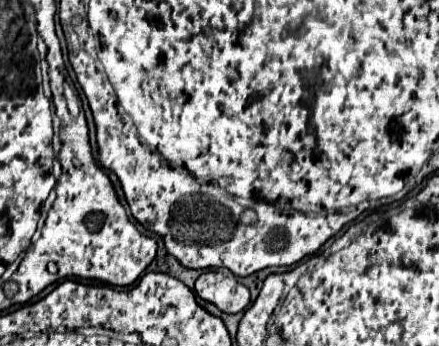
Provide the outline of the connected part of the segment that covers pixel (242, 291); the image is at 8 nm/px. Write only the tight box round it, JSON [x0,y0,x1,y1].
[196,271,250,313]

